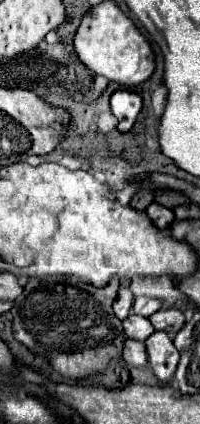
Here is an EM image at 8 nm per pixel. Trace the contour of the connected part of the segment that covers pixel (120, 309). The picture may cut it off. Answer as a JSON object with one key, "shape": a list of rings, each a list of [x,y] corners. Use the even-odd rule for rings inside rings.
{"shape":[[[119,289],[117,299],[113,303],[113,311],[119,319],[125,319],[129,315],[129,309],[133,305],[133,293],[129,293],[129,289]]]}

